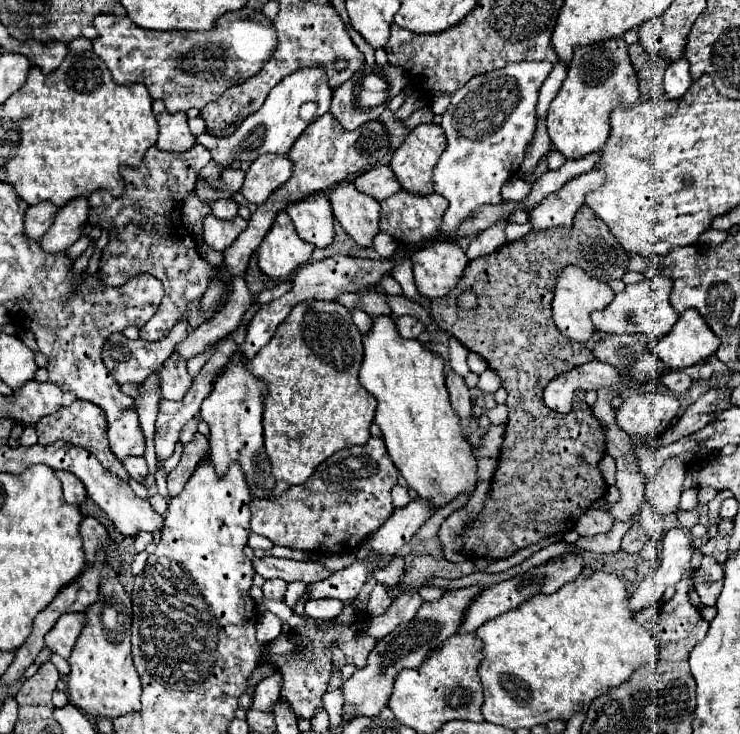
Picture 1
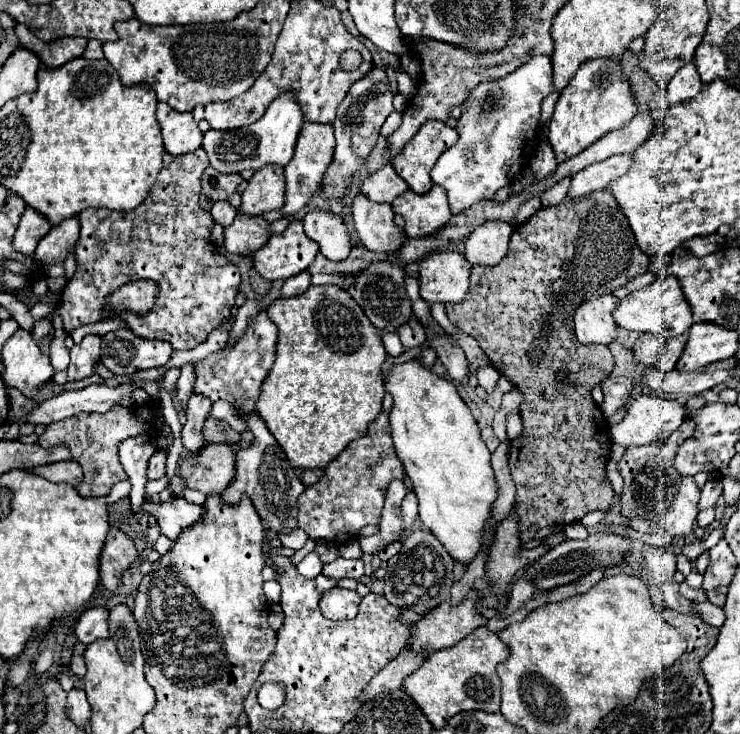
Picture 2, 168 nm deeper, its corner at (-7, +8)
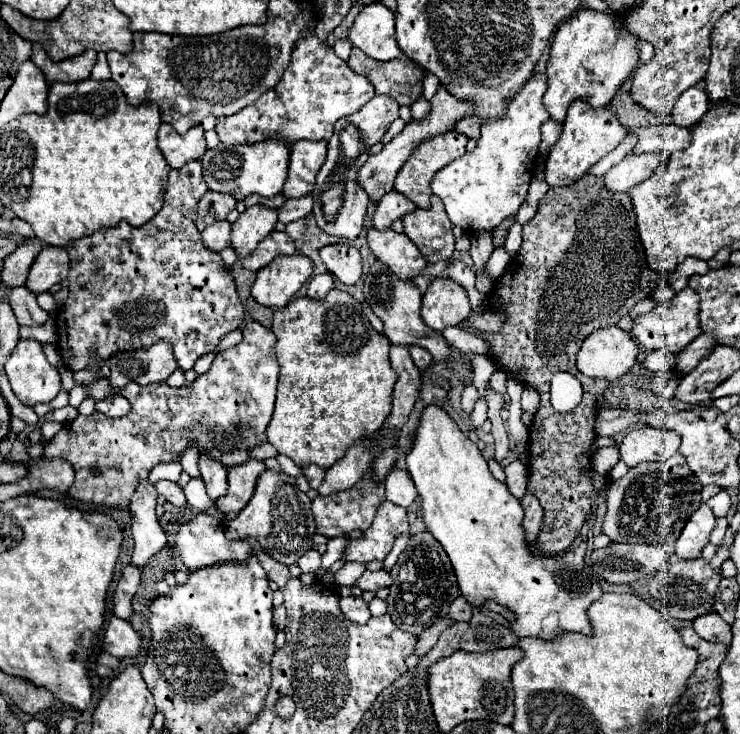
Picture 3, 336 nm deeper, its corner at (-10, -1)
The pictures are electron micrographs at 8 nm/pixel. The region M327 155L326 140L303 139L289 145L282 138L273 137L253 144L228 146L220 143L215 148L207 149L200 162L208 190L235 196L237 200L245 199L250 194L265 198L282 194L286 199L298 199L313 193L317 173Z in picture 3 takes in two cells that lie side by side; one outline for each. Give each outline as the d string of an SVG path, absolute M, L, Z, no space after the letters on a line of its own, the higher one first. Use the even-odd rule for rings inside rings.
M280 137L253 144L228 146L220 143L215 148L207 149L200 160L203 179L207 182L208 190L235 196L237 200L245 199L250 194L274 198L282 194L287 181L290 154L291 145Z
M298 140L291 145L287 181L282 189L286 199L312 194L319 169L328 155L326 140Z

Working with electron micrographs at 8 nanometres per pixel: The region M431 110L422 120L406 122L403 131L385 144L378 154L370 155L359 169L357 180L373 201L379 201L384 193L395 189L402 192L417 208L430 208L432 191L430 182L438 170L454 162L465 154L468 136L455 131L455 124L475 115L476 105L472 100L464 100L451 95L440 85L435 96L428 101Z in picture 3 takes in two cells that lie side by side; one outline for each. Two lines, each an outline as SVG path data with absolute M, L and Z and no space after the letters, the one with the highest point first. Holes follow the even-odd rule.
M440 85L435 96L428 101L431 105L431 110L422 120L412 119L406 122L403 131L395 136L388 144L385 144L378 154L370 155L369 159L359 169L357 180L364 188L364 191L370 196L373 201L379 201L383 198L384 193L394 189L394 180L397 172L401 170L403 164L413 154L415 148L418 148L423 142L434 138L435 136L443 135L455 129L455 124L466 118L466 116L475 115L476 105L472 100L464 100L457 96L451 95L447 88Z
M451 130L445 132L443 135L435 136L423 142L418 148L415 148L410 158L403 164L401 170L397 172L394 180L394 189L397 192L402 192L411 200L417 208L426 209L430 208L432 191L430 190L430 182L438 170L454 162L460 156L465 154L465 147L467 145L468 136Z

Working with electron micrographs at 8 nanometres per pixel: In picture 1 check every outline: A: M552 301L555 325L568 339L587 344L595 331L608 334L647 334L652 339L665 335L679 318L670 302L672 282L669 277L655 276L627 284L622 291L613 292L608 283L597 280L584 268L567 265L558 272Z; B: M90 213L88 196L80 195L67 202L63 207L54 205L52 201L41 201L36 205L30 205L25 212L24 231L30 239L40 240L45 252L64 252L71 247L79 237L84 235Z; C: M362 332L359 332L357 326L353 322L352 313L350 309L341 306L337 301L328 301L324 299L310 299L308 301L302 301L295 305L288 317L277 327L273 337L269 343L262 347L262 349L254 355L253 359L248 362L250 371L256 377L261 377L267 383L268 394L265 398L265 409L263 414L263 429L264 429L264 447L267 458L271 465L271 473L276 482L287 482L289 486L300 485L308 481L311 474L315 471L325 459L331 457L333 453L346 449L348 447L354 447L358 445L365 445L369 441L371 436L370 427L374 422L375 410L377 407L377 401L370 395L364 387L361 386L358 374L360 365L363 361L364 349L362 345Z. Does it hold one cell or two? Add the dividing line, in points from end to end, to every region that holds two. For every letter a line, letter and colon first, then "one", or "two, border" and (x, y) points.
A: two, border (615, 293), (603, 308), (596, 309), (589, 315), (590, 321), (596, 330)
B: two, border (60, 208), (50, 226), (39, 239)
C: one

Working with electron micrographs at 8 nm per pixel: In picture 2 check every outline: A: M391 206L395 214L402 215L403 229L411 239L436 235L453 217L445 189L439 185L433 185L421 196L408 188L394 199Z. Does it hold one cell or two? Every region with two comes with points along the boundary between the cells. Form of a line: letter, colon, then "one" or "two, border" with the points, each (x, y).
A: one

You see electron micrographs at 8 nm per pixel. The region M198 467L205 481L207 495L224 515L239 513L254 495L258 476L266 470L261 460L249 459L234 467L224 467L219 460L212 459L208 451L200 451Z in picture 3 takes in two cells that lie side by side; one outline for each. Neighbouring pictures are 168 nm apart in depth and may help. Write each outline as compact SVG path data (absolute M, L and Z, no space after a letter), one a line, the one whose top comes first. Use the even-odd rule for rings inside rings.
M200 451L198 467L200 475L205 481L207 495L211 500L217 501L219 497L227 493L227 467L219 463L219 460L212 459L208 451Z
M249 459L227 470L227 493L214 501L216 508L224 515L227 512L239 513L254 495L258 476L266 470L261 460Z

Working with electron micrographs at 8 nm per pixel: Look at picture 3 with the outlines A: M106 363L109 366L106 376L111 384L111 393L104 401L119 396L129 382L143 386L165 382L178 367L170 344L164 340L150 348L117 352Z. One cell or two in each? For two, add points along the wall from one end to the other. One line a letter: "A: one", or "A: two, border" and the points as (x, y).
A: one

